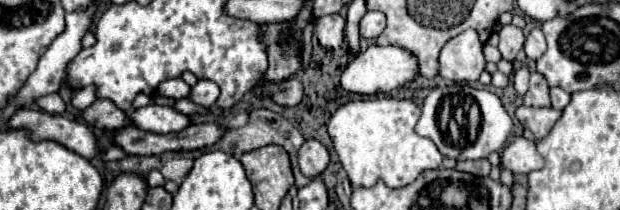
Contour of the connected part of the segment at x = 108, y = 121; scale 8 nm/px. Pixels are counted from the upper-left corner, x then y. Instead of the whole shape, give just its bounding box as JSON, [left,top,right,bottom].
[83,100,129,130]

